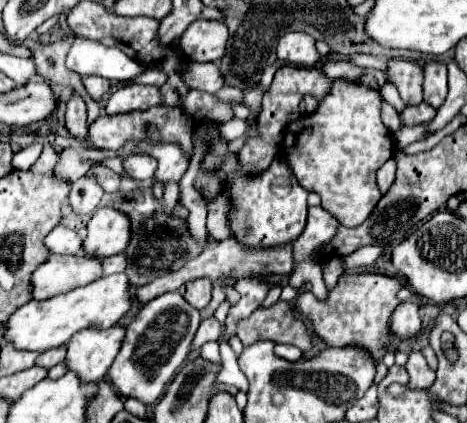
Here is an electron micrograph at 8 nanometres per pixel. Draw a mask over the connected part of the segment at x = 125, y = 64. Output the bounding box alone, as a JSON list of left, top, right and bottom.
[66,37,144,81]

